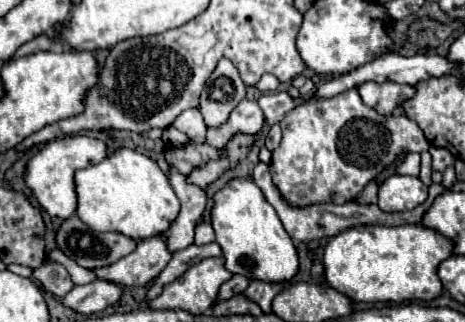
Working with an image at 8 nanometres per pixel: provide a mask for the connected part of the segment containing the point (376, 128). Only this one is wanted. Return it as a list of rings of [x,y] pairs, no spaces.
[[[348,89],[330,99],[306,101],[288,111],[280,127],[282,141],[272,151],[270,173],[284,199],[298,207],[330,201],[342,205],[352,201],[398,155],[410,151],[422,153],[430,147],[418,123],[406,115],[378,115],[362,103],[356,89]]]

